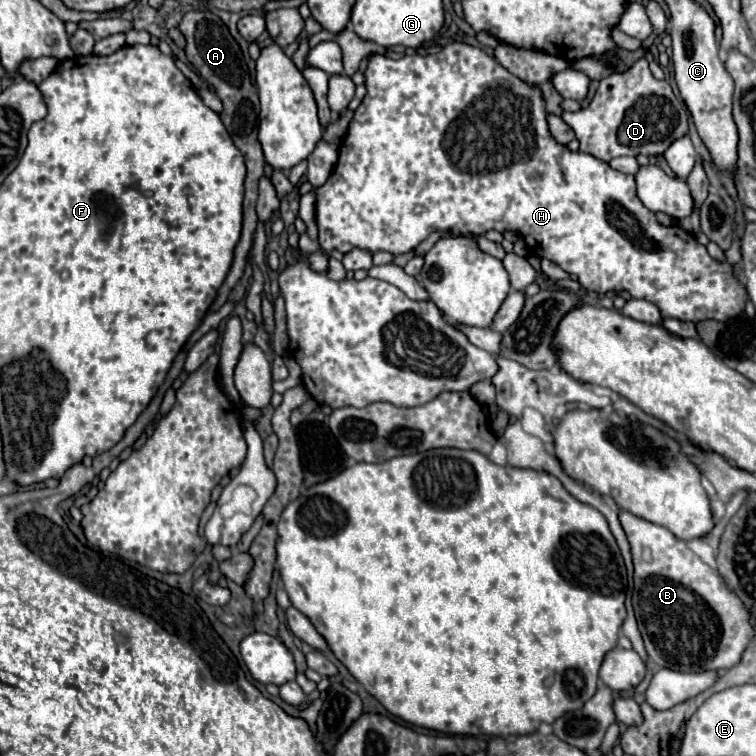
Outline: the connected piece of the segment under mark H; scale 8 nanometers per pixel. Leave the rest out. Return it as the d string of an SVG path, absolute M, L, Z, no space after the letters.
M450 41L440 51L430 53L430 55L406 55L400 59L390 59L382 53L374 53L368 59L366 89L368 93L362 105L354 111L354 117L348 125L348 133L340 145L340 157L332 175L322 187L314 189L316 223L318 223L318 233L320 233L318 241L326 253L334 249L340 253L350 253L352 249L368 249L370 253L388 251L392 255L398 255L398 253L408 253L414 247L418 247L434 231L450 231L454 235L474 235L474 237L480 237L490 229L500 231L500 233L514 231L522 235L532 255L546 257L554 261L556 265L560 265L570 275L578 275L580 285L588 291L606 293L610 289L624 289L634 299L644 299L644 301L658 305L664 317L674 317L674 319L692 321L692 323L698 323L704 319L728 321L744 311L744 305L748 299L746 287L732 275L732 267L728 263L714 261L708 255L706 247L700 245L696 237L692 233L686 233L682 227L660 225L654 213L646 209L642 201L636 197L634 175L616 171L606 161L600 161L598 157L592 157L590 153L570 151L566 145L560 145L548 129L546 103L544 103L540 87L530 85L518 79L516 75L512 75L510 71L506 71L494 57L484 53L480 47L472 47L462 41Z

